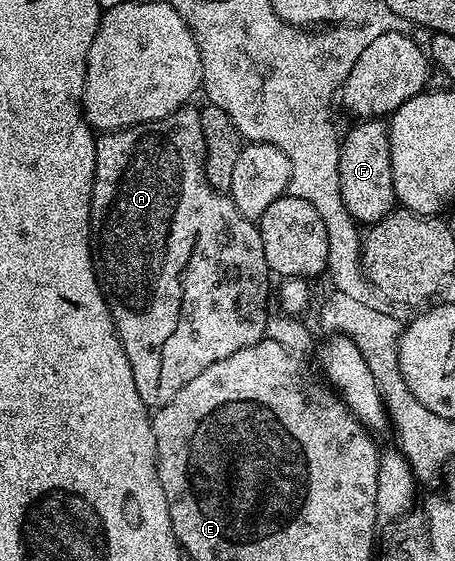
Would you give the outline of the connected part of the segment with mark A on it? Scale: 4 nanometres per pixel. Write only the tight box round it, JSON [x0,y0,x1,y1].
[90,107,272,410]

